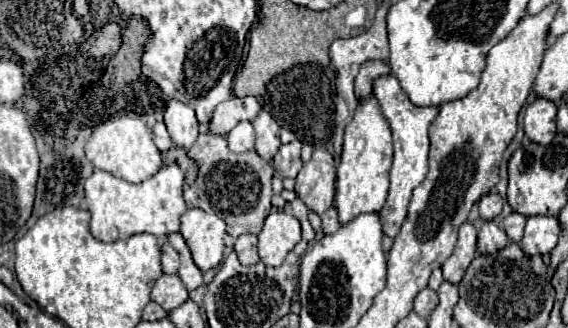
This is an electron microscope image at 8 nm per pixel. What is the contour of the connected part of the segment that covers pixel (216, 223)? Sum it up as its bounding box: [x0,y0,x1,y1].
[181,209,225,271]

